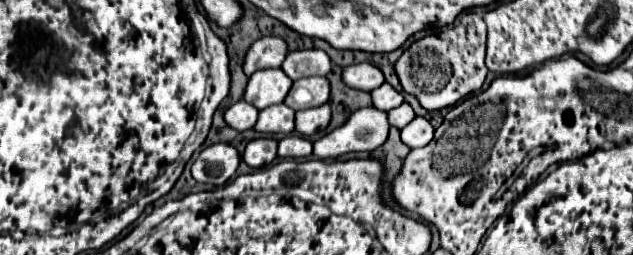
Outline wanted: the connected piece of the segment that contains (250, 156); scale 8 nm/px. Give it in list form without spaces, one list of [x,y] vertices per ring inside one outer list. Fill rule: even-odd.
[[[258,138],[258,140],[248,142],[242,158],[252,168],[264,168],[264,166],[268,166],[268,164],[272,164],[276,160],[276,150],[278,150],[276,140]]]

